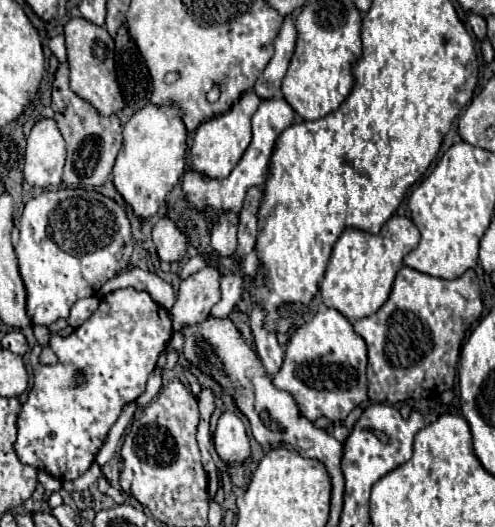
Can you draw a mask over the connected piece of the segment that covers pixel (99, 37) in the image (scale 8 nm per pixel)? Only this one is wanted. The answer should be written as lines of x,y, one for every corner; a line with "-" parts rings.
74,17
64,25
66,35
66,47
68,47
68,63
70,63
70,89
82,97
84,101
90,101
102,117
110,117
126,107
126,101
122,97
122,89
118,85
116,77
116,65
114,65
114,39
106,33
104,27
98,27
82,17

